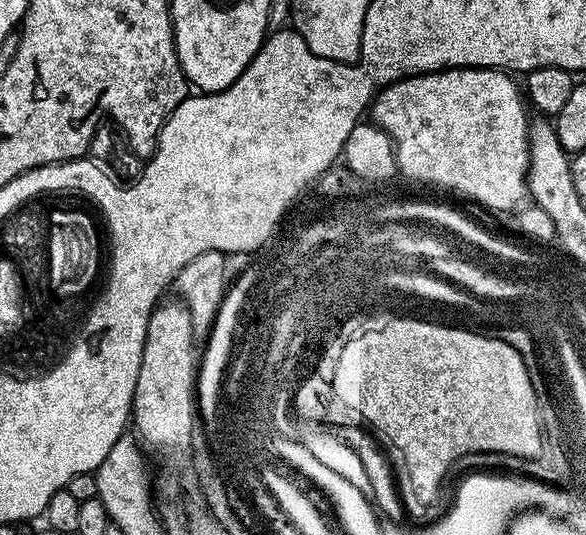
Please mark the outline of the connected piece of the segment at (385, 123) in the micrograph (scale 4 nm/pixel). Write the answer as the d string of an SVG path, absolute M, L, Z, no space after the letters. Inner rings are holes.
M446 68L443 72L422 72L410 74L405 80L380 89L373 97L371 105L371 120L378 128L382 128L394 142L393 152L397 156L397 170L409 180L418 180L421 184L438 184L441 188L450 188L461 196L470 196L478 200L485 208L494 208L497 212L509 212L522 203L521 199L527 196L527 177L529 174L529 126L531 116L525 113L527 100L512 75L496 68Z

